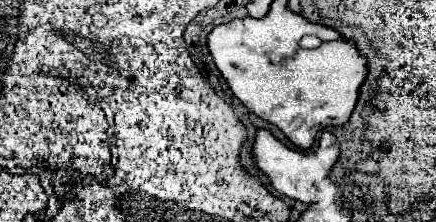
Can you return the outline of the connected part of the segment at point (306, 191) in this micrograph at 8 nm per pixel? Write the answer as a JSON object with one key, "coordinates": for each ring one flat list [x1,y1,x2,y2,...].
{"coordinates":[[259,128,255,132,255,142,253,142,253,148,251,148,255,168,259,168,269,178,271,186,279,194,295,198,295,200,301,200,301,202,307,202,307,204,315,202,317,200,315,182,327,178,331,166,337,162,337,158,339,158,339,142,331,132,323,132,321,138,319,138,317,148,313,152,299,152,299,150,291,150,291,152,295,154,295,158,287,160,289,150,287,150,285,144,281,144,269,130]]}

